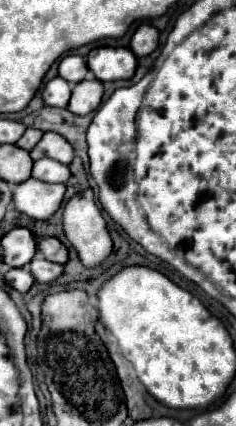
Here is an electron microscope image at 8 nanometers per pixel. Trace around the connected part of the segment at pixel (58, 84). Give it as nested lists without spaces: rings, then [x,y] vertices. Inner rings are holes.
[[[57,76],[51,82],[47,82],[47,86],[43,90],[43,100],[45,100],[47,106],[67,108],[69,98],[71,98],[71,84],[67,80]]]

